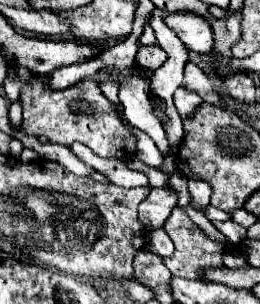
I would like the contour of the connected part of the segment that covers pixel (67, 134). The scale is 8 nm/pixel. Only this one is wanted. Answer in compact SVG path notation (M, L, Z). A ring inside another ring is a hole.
M32 76L32 82L24 86L20 100L24 104L20 130L28 136L46 136L50 142L64 146L82 142L102 158L128 160L136 154L136 138L124 128L114 104L102 94L94 78L84 78L66 90L48 90L46 76Z

